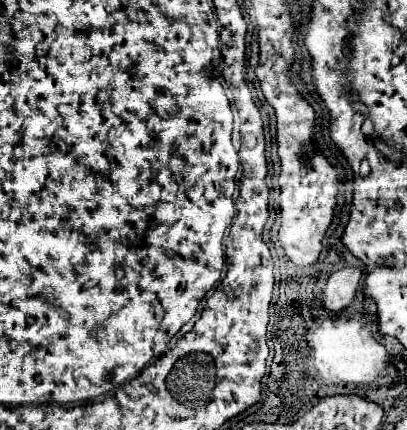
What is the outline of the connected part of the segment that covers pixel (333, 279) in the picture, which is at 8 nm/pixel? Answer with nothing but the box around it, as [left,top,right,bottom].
[321,269,363,313]

